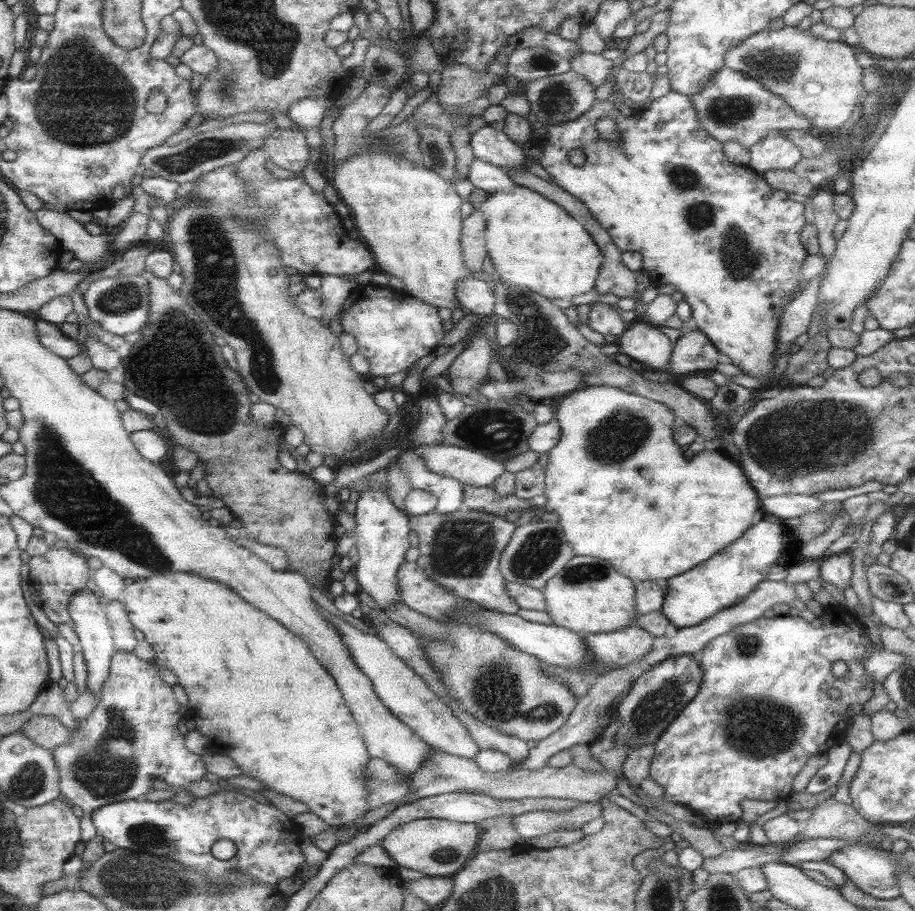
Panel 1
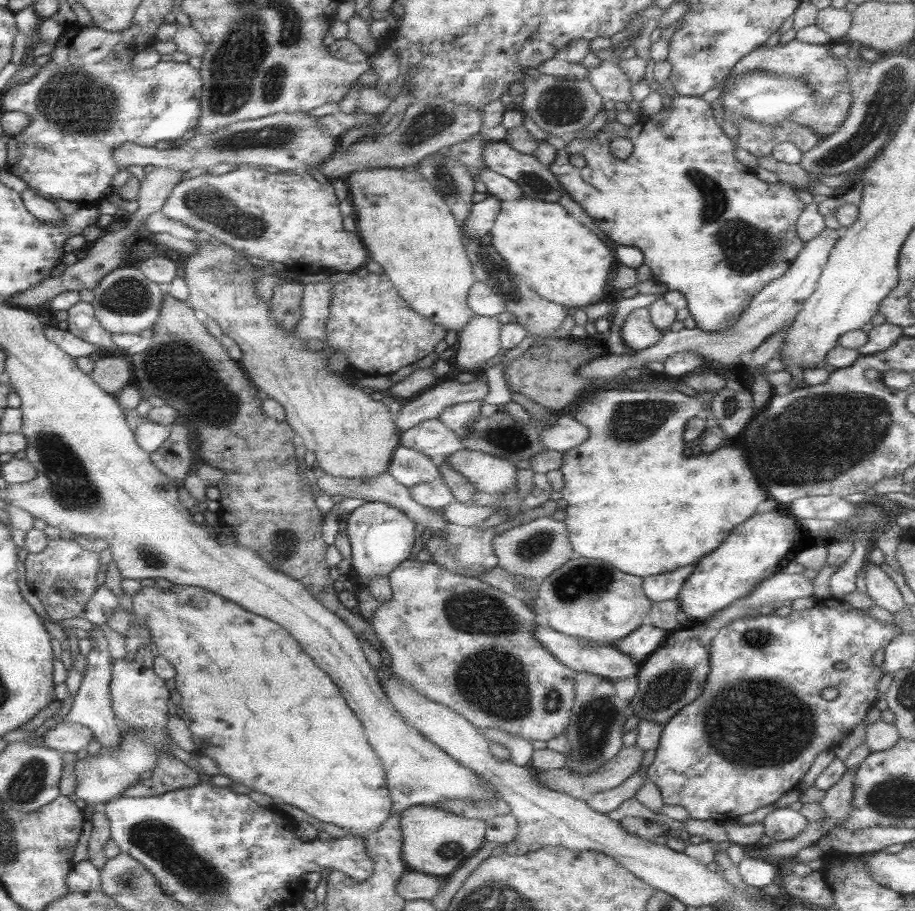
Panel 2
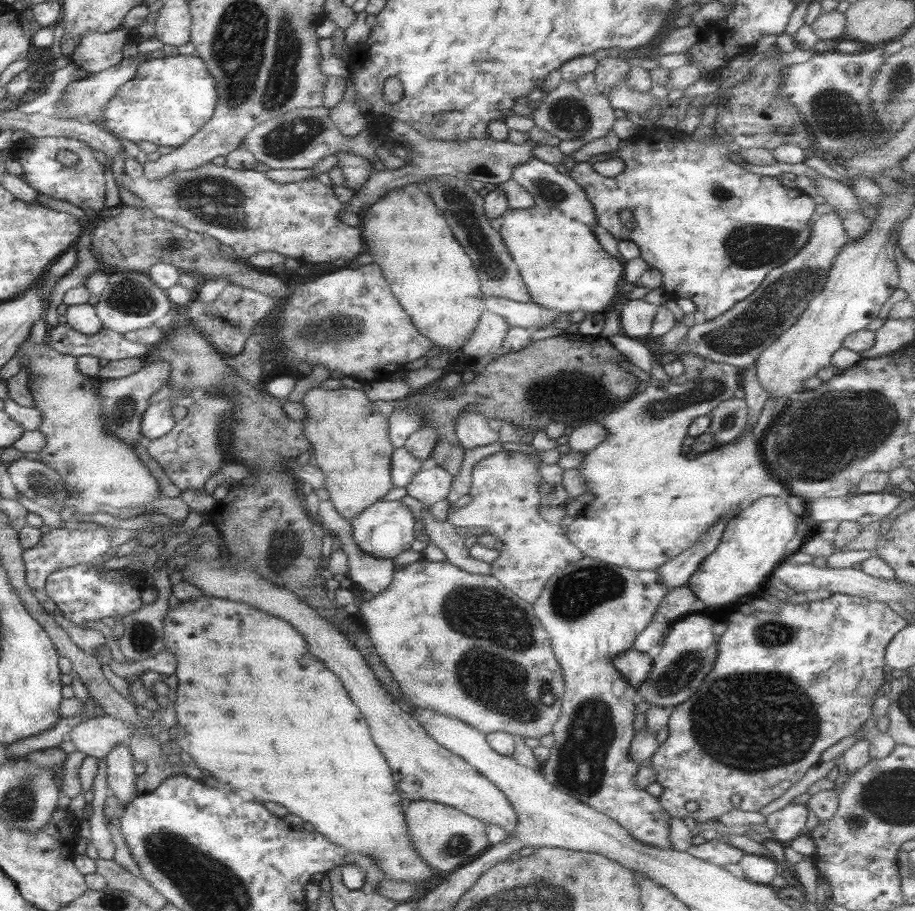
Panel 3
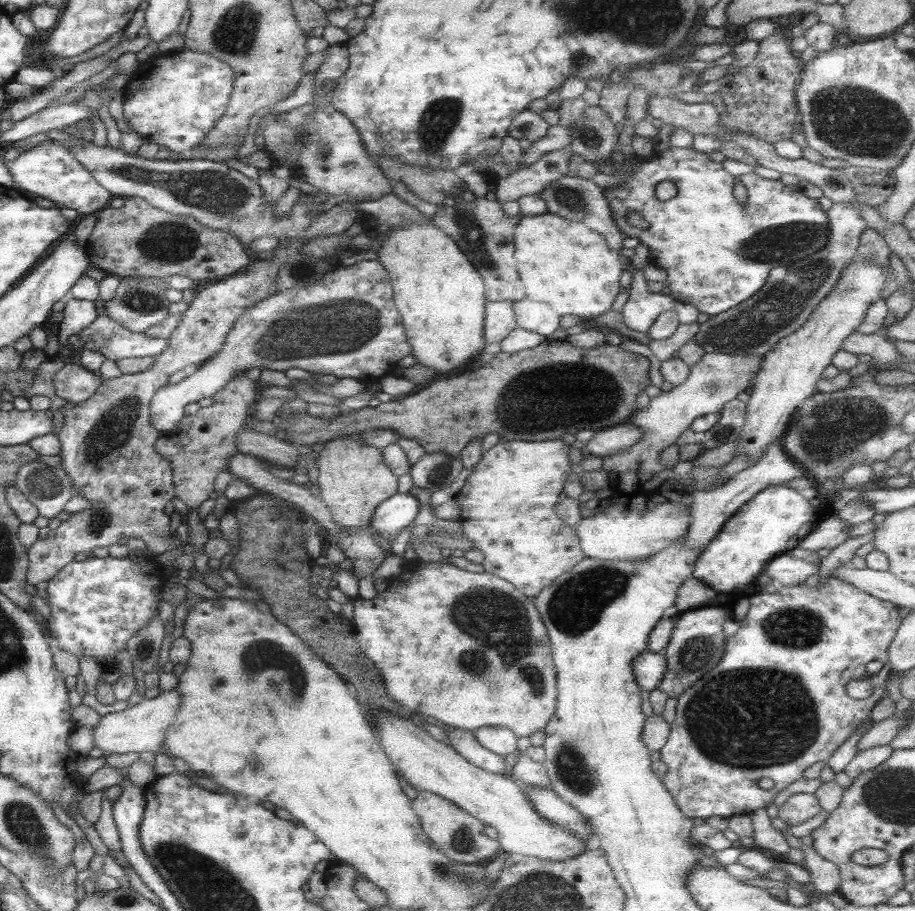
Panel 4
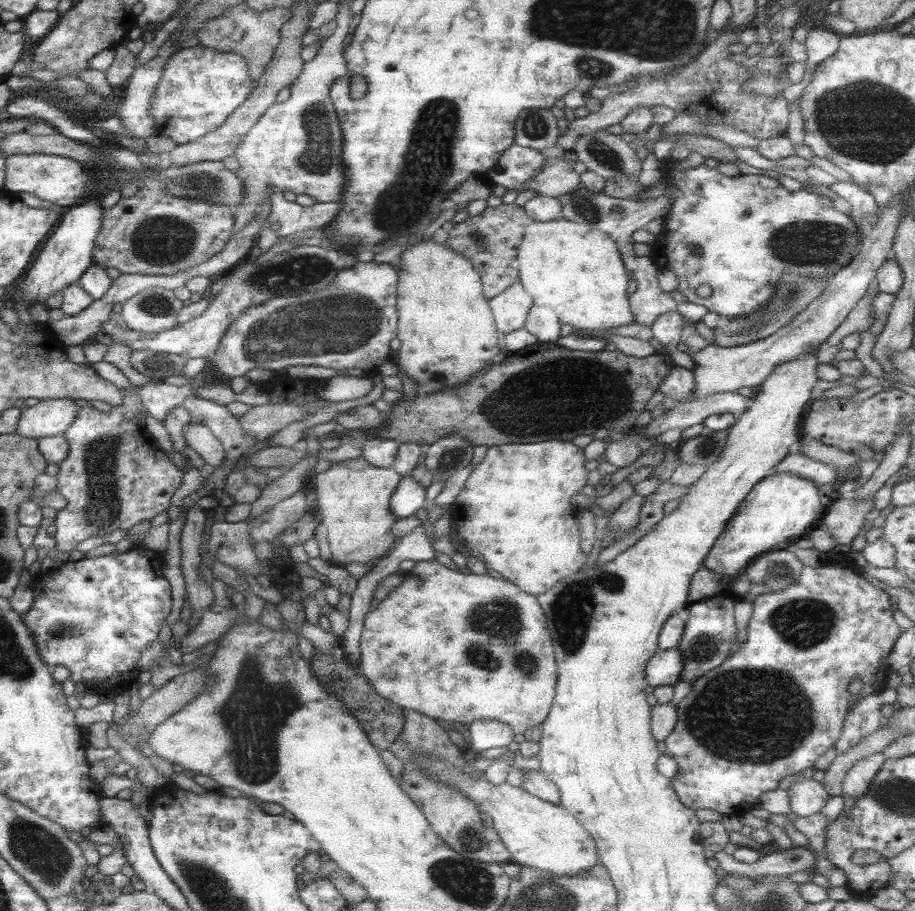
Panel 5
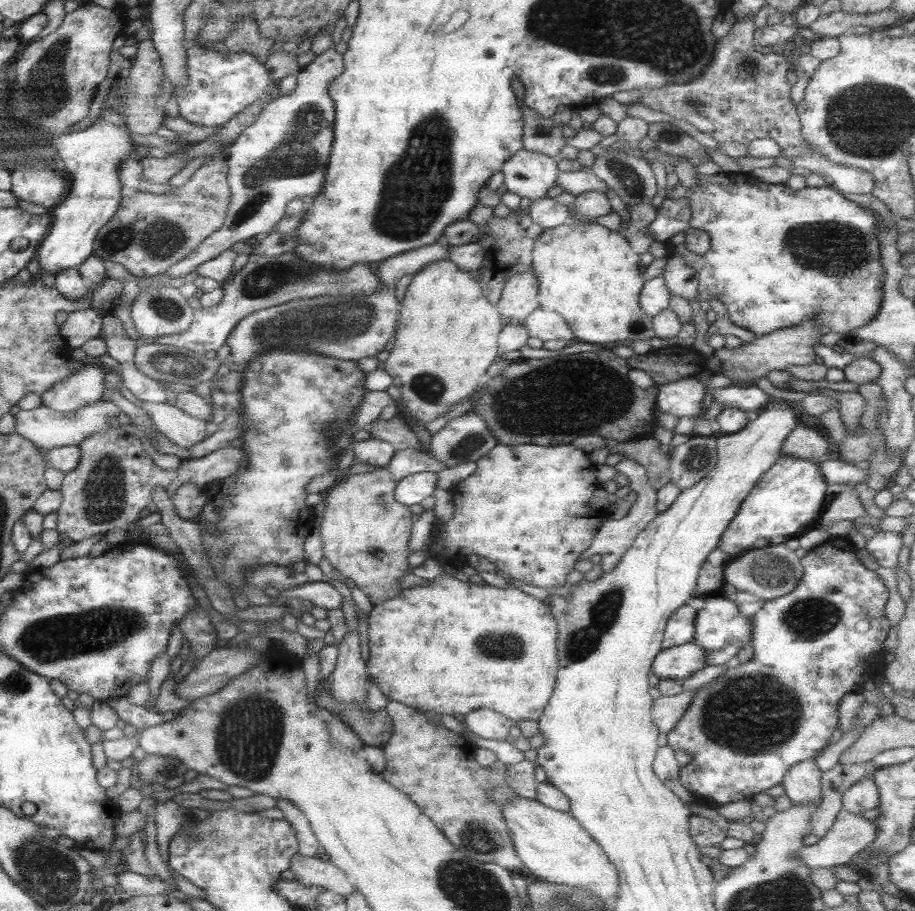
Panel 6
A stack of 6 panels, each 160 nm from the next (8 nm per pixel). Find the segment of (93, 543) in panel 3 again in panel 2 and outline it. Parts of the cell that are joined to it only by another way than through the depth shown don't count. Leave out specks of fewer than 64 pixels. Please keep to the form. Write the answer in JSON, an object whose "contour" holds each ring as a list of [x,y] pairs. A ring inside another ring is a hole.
{"contour":[[[72,537],[69,539],[49,538],[41,552],[26,554],[24,560],[26,585],[31,594],[37,597],[43,610],[45,610],[45,614],[53,622],[63,620],[63,618],[82,616],[84,604],[101,581],[101,564],[97,555],[96,551],[84,550],[77,542],[73,541]],[[59,579],[68,580],[76,593],[69,598],[63,598],[56,590]]]}

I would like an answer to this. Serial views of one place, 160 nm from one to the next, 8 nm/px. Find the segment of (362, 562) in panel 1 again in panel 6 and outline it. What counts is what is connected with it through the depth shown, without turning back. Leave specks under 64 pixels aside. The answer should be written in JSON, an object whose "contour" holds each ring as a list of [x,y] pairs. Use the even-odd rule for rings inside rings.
{"contour":[[[421,471],[404,476],[396,481],[394,497],[405,506],[419,504],[420,500],[427,498],[436,489],[437,477],[434,472]]]}

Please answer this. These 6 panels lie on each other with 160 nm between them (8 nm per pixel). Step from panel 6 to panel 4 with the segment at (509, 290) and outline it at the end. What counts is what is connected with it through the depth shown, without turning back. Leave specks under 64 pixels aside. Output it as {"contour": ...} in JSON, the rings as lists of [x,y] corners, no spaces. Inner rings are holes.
{"contour":[[[511,300],[487,301],[483,313],[483,340],[488,345],[499,342],[517,323]]]}

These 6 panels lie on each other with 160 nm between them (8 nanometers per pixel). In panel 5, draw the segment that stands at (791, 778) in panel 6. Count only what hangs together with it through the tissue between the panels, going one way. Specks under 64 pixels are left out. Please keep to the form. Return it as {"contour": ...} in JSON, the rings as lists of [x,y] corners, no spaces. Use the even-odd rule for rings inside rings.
{"contour":[[[801,778],[786,790],[791,817],[804,817],[819,813],[830,797],[820,782],[811,778]]]}

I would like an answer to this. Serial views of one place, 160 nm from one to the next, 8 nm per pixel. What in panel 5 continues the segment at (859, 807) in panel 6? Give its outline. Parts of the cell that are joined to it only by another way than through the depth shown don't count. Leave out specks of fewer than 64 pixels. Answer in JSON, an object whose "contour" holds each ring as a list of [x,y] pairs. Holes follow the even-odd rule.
{"contour":[[[876,752],[852,764],[841,780],[840,794],[853,799],[863,796],[884,760],[882,753]]]}

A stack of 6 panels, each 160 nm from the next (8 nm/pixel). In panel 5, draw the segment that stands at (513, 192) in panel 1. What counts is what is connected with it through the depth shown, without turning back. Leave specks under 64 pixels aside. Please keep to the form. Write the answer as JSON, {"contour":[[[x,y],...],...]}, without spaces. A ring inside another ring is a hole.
{"contour":[[[558,219],[549,222],[532,221],[519,243],[516,258],[519,262],[517,281],[532,300],[532,305],[549,307],[561,324],[571,326],[573,334],[583,337],[603,337],[611,328],[633,323],[625,289],[626,268],[623,266],[615,242],[591,226]]]}

